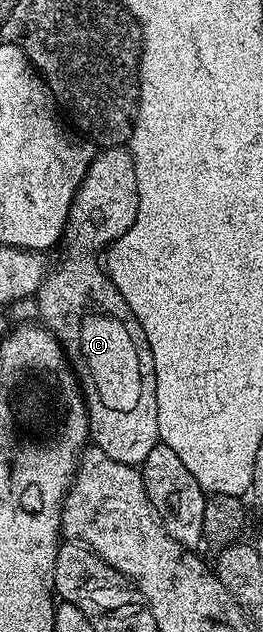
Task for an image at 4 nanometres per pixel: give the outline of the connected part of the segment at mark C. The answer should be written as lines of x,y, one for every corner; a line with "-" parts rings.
125,146
99,150
70,206
70,216
64,232
66,252
55,265
54,271
45,272
42,286
37,293
41,322
57,337
66,351
66,358
76,368
82,394
86,396
86,407
90,411
93,446
112,457
112,461
120,461
129,467
142,464
160,441
156,373
148,337
132,309
128,309
128,301
120,297
116,285
106,274
105,266
100,262
100,253
105,252
110,244
115,243
132,226
137,212
138,178
129,150

